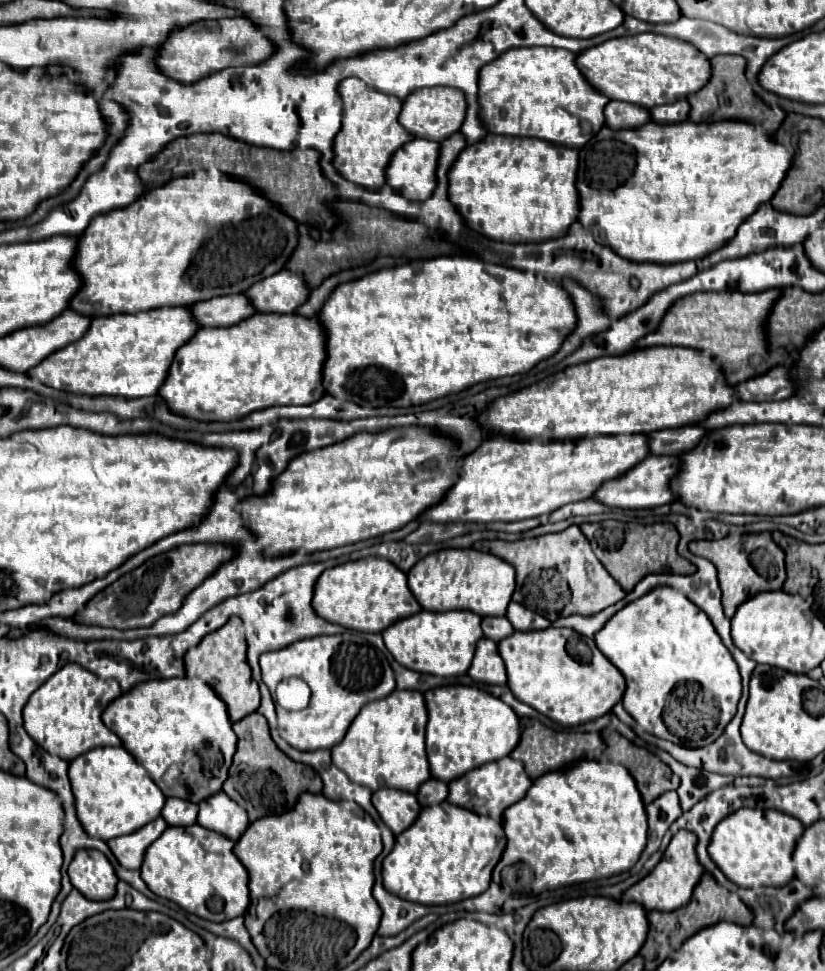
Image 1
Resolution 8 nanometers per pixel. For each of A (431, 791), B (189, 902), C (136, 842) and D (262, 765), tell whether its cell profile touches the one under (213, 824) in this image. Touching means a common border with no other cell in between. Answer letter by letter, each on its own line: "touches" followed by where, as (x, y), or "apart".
A: apart
B: touches (215, 832)
C: apart
D: touches (237, 804)

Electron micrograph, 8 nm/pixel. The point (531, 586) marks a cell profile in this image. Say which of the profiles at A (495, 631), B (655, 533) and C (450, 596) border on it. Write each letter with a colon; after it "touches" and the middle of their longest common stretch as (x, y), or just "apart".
A: apart
B: touches (607, 570)
C: touches (509, 564)

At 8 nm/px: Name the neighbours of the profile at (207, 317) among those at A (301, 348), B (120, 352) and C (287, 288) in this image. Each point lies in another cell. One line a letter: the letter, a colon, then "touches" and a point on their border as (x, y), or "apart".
A: touches (229, 325)
B: touches (192, 317)
C: touches (247, 301)

